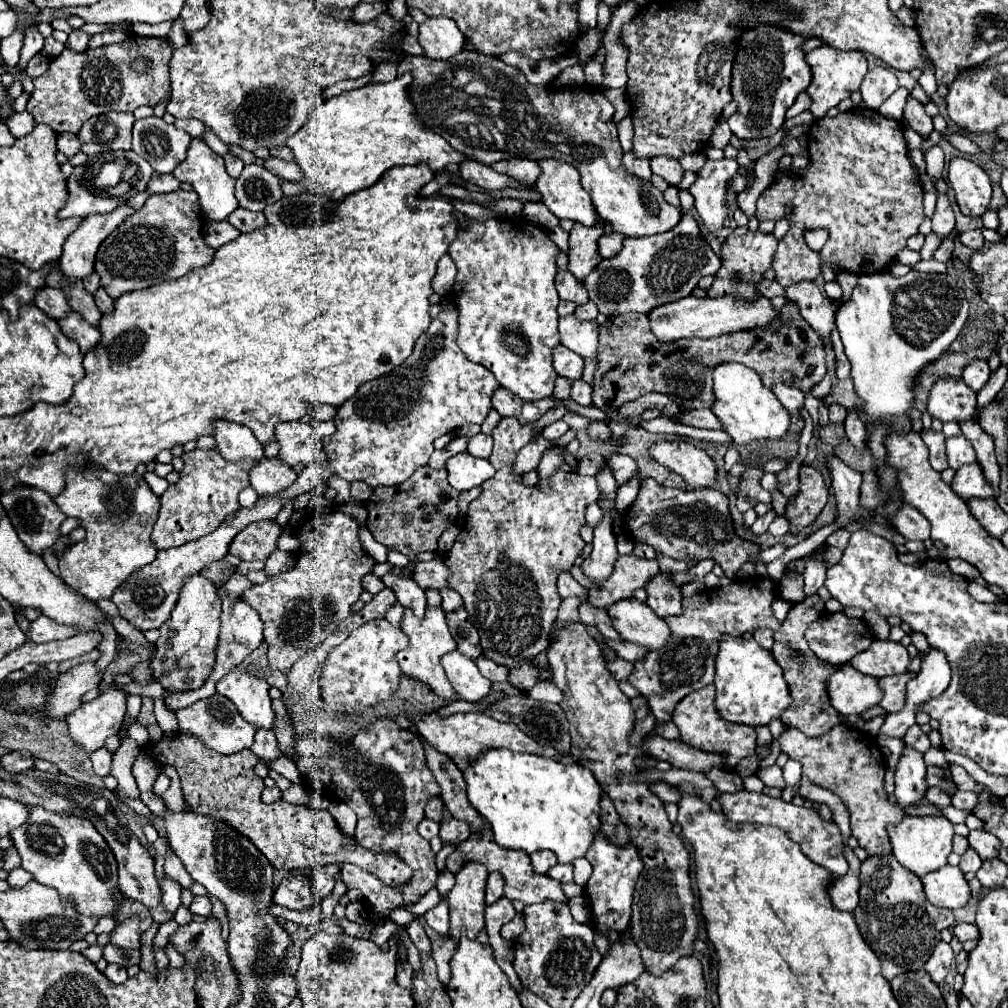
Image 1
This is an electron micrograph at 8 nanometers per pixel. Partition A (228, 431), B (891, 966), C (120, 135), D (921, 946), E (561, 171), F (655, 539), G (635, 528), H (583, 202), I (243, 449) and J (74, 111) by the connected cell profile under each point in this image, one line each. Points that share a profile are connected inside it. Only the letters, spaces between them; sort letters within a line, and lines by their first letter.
A I
B D
C
E H
F G
J

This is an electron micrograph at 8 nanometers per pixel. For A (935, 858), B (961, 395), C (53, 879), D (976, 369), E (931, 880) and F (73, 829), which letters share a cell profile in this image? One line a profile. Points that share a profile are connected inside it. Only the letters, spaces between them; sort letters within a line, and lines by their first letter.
A
B
C F
D
E

